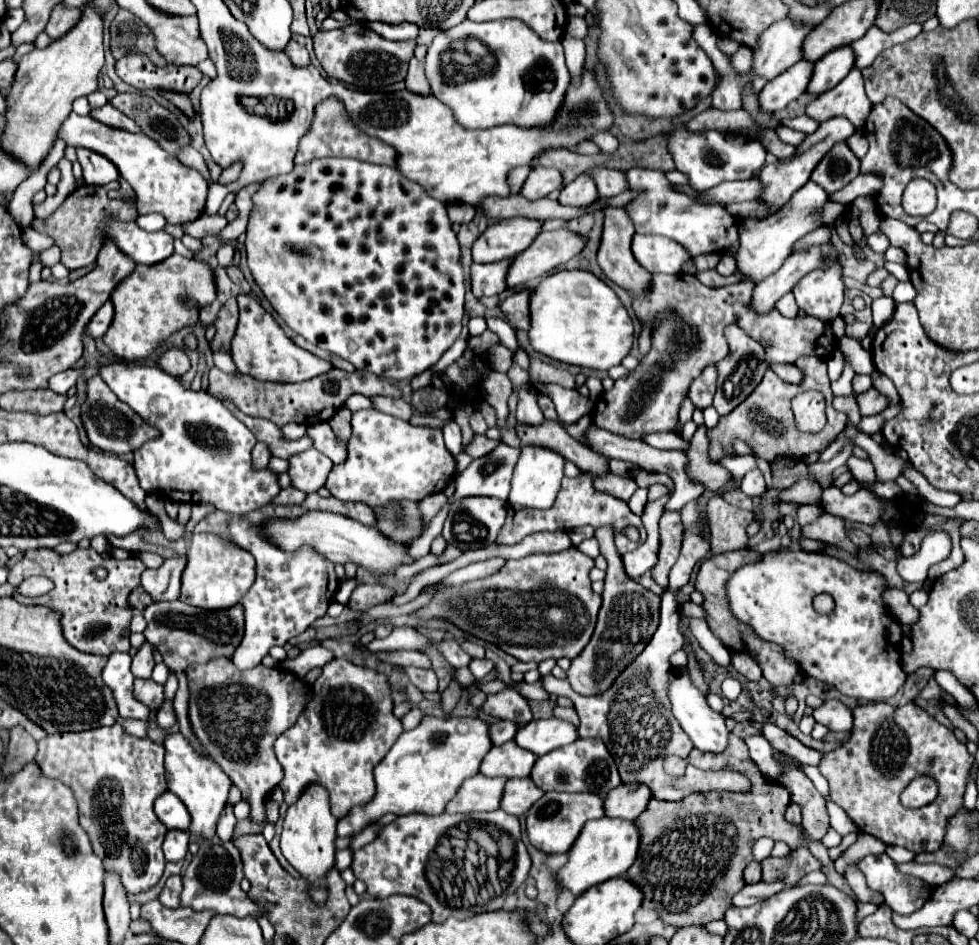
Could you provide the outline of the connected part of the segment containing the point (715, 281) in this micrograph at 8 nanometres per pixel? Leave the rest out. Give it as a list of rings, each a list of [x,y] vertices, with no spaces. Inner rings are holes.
[[[715,269],[697,273],[697,279],[699,279],[703,285],[709,285],[709,287],[721,287],[721,285],[729,285],[729,283],[737,283],[737,281],[741,281],[741,277],[737,277],[737,275],[723,277],[723,275],[719,275]]]

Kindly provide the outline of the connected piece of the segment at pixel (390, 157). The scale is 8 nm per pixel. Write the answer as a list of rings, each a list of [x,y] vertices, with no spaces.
[[[329,99],[317,105],[313,127],[301,139],[295,163],[307,163],[319,157],[353,157],[353,159],[361,159],[361,161],[377,163],[377,165],[391,165],[391,167],[395,165],[395,149],[379,139],[367,137],[353,123],[349,123],[349,117],[345,115],[345,107],[339,99]]]

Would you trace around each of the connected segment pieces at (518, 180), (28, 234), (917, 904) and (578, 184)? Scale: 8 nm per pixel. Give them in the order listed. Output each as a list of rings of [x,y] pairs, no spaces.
[[[517,167],[517,169],[513,169],[513,171],[507,175],[507,183],[509,183],[513,195],[519,193],[519,189],[521,189],[521,185],[525,183],[529,171],[531,171],[531,167]]]
[[[25,229],[23,231],[23,241],[25,241],[25,245],[31,247],[33,261],[39,261],[39,253],[53,245],[53,239],[49,239],[47,235],[43,235],[39,231],[33,231],[33,229]]]
[[[887,853],[867,855],[857,863],[857,867],[863,871],[869,889],[881,891],[885,905],[899,915],[911,915],[921,909],[929,899],[929,893],[935,889],[935,885],[899,871],[897,863],[893,863]]]
[[[579,175],[575,181],[571,181],[567,187],[563,187],[561,195],[559,195],[559,203],[565,205],[573,205],[573,207],[585,207],[591,205],[597,199],[597,189],[593,179],[589,179],[589,175]]]

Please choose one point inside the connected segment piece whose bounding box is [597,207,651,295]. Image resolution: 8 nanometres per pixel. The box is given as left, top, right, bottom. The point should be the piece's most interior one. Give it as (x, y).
(614, 256)

